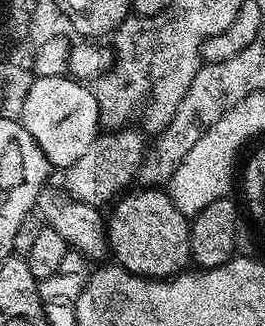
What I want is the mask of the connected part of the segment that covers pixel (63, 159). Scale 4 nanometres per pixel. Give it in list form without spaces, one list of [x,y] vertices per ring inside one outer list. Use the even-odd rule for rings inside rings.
[[[39,75],[31,78],[28,97],[24,97],[24,109],[22,110],[20,121],[28,133],[32,133],[32,141],[40,145],[44,157],[48,157],[51,168],[65,169],[71,167],[88,150],[88,145],[100,133],[98,126],[98,106],[93,90],[85,82],[79,81],[73,77],[63,75],[53,75],[44,77]]]

